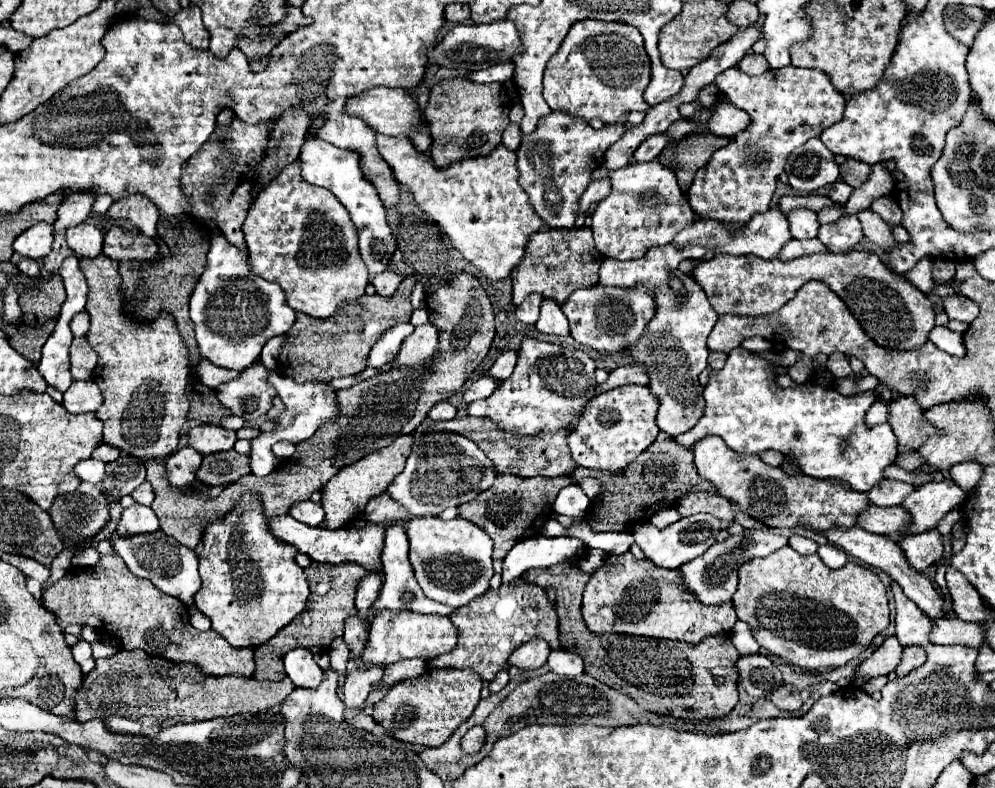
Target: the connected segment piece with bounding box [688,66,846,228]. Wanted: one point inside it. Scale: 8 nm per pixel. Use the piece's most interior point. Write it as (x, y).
(788, 106)

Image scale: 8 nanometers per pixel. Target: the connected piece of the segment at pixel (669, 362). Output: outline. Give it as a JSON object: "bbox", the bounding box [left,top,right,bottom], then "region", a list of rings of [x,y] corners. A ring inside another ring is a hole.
{"bbox":[600,244,718,436],"region":[[[672,244],[650,248],[642,258],[638,260],[612,260],[606,258],[600,266],[600,284],[602,286],[616,286],[616,288],[634,288],[636,284],[642,284],[652,292],[652,298],[656,302],[656,314],[648,322],[644,334],[636,344],[630,344],[626,350],[634,364],[644,364],[648,378],[650,378],[650,392],[658,400],[658,416],[656,424],[662,432],[668,436],[678,436],[692,428],[696,420],[702,416],[704,410],[704,398],[702,398],[702,386],[698,382],[700,372],[708,366],[708,348],[706,338],[710,330],[714,328],[718,314],[710,306],[704,290],[690,280],[690,276],[680,274],[678,264],[690,256],[704,256],[708,250],[702,246],[686,246],[682,252],[678,252]],[[670,274],[676,274],[676,278],[684,286],[684,294],[678,296],[670,286]]]}

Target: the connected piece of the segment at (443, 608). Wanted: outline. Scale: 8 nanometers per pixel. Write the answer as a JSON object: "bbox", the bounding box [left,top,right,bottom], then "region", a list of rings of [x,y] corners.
{"bbox":[374,522,454,616],"region":[[[392,522],[386,528],[386,546],[382,552],[382,564],[384,564],[384,584],[382,584],[378,600],[374,602],[374,612],[382,610],[382,608],[412,610],[412,612],[422,612],[422,614],[444,614],[444,616],[454,612],[454,608],[448,608],[448,606],[424,596],[422,588],[418,586],[418,582],[414,578],[412,564],[408,564],[408,538],[404,536],[404,526],[398,522]]]}

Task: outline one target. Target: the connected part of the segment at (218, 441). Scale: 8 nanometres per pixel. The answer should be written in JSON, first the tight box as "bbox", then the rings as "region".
{"bbox":[188,424,236,454],"region":[[[202,424],[202,426],[188,430],[188,446],[200,454],[230,450],[234,446],[234,442],[236,442],[236,432],[226,430],[222,426]]]}

